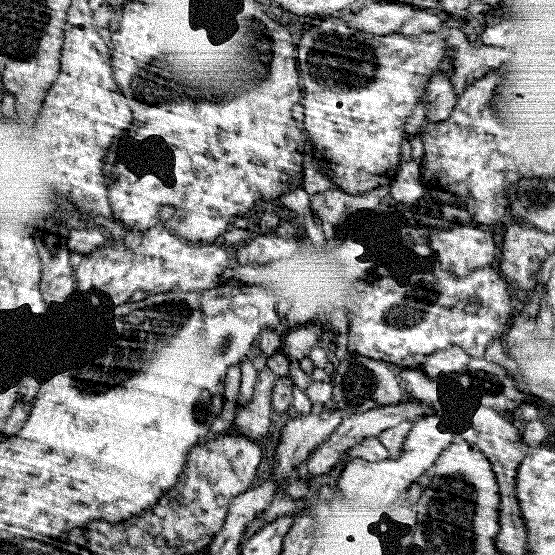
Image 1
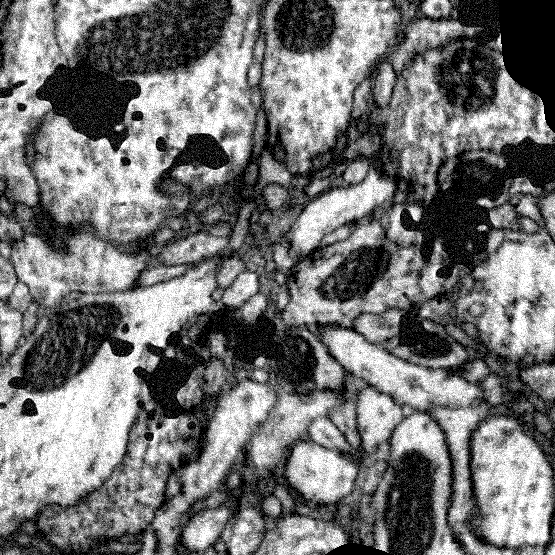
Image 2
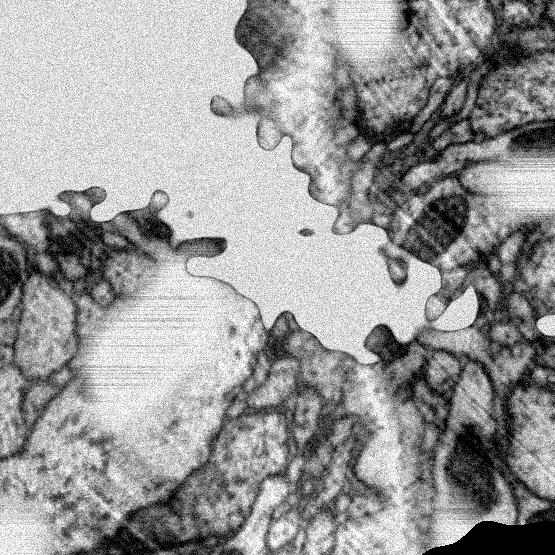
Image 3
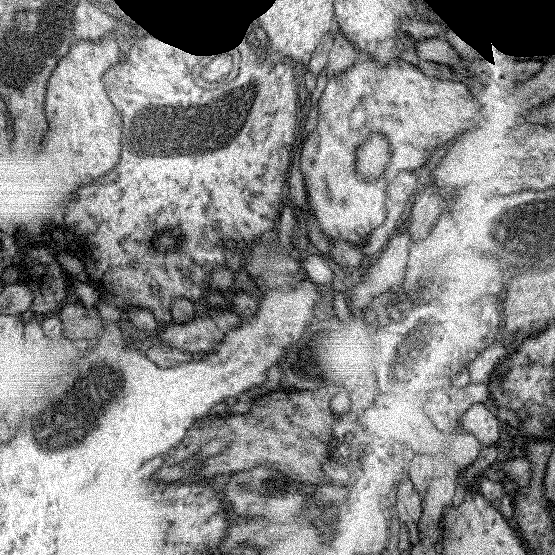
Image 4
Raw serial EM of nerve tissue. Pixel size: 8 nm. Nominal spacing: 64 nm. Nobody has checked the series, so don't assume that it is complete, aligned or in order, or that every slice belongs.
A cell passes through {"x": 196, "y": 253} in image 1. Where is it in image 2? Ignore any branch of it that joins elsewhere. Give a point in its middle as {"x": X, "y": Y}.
{"x": 91, "y": 264}

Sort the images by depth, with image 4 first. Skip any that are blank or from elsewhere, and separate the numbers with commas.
4, 3, 2, 1

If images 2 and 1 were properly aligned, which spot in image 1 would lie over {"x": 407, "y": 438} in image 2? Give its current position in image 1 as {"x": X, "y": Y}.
{"x": 452, "y": 461}

